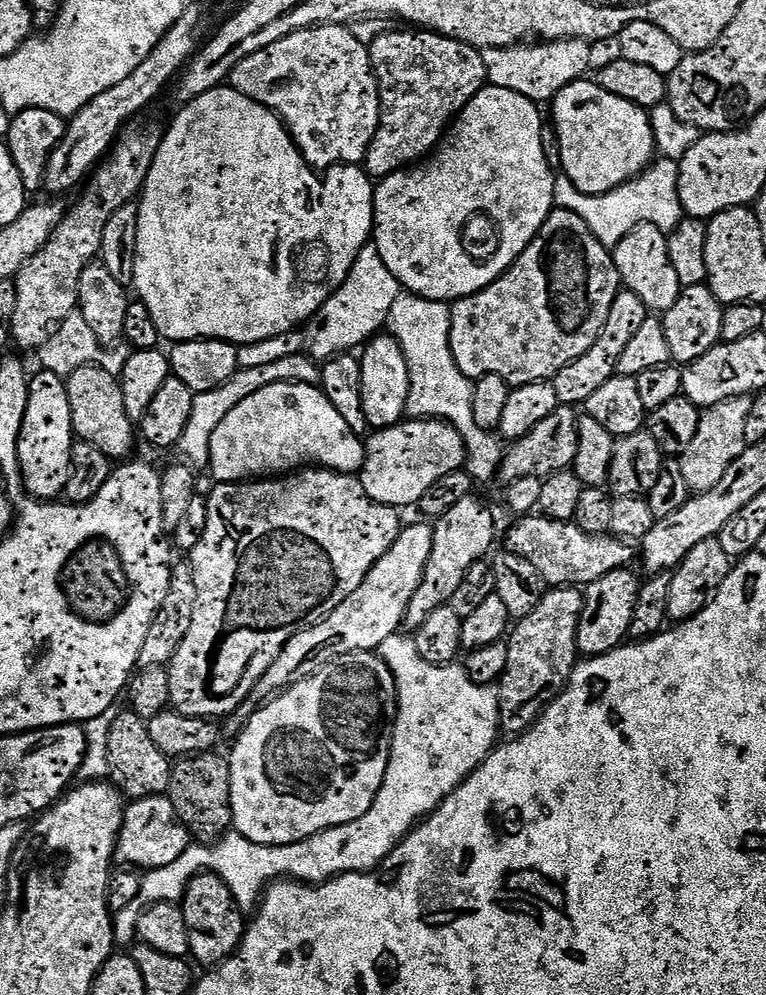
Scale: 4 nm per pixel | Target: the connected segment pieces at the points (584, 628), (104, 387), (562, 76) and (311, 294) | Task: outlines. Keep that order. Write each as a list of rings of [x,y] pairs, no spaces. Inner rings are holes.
[[[631,567],[619,568],[583,589],[584,605],[576,631],[577,653],[588,658],[601,656],[613,652],[628,640],[630,618],[634,618],[634,606],[638,606],[642,583],[641,577],[636,577],[632,571]]]
[[[84,367],[67,376],[72,431],[79,439],[98,446],[113,462],[124,462],[138,444],[138,428],[126,414],[126,398],[117,377],[111,376],[102,367]]]
[[[549,40],[547,42],[525,42],[510,48],[483,49],[486,62],[487,83],[494,88],[514,90],[537,102],[551,102],[568,84],[581,79],[589,71],[590,44],[586,40]]]
[[[221,86],[210,90],[206,94],[202,94],[198,98],[187,101],[183,105],[184,108],[172,120],[172,125],[160,137],[160,145],[158,146],[158,154],[154,158],[154,162],[150,166],[150,174],[144,183],[144,190],[138,197],[140,209],[138,210],[138,250],[134,258],[134,278],[132,284],[134,285],[134,292],[138,295],[139,303],[146,306],[146,310],[150,310],[150,318],[154,318],[154,326],[158,326],[161,337],[168,342],[179,342],[181,340],[226,340],[230,344],[237,346],[242,344],[257,344],[263,340],[269,340],[275,336],[285,336],[288,332],[297,331],[301,326],[307,325],[308,321],[315,317],[316,313],[320,311],[329,298],[337,292],[344,284],[344,280],[350,274],[350,270],[354,266],[354,262],[358,258],[358,254],[370,243],[370,237],[374,232],[374,180],[364,171],[363,167],[354,164],[337,164],[335,168],[327,169],[323,173],[324,180],[319,180],[317,173],[312,169],[308,163],[305,162],[300,151],[296,148],[296,144],[289,136],[287,128],[283,122],[277,118],[270,109],[262,106],[258,102],[254,102],[250,98],[246,98],[246,94],[242,94],[237,88],[231,86]]]

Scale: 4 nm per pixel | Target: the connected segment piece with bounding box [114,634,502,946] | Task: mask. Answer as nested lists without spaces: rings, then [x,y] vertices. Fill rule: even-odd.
[[[397,634],[386,638],[386,642],[382,642],[378,649],[378,655],[386,662],[386,666],[390,666],[390,670],[394,674],[396,679],[396,729],[392,735],[392,753],[390,754],[390,762],[388,763],[388,769],[386,770],[386,778],[382,782],[380,787],[380,793],[374,798],[374,802],[370,806],[370,810],[366,810],[366,814],[362,814],[362,818],[358,818],[354,822],[349,824],[343,824],[337,828],[331,828],[330,830],[322,830],[318,834],[314,834],[310,838],[305,840],[299,840],[293,844],[259,844],[258,842],[250,842],[250,838],[240,835],[239,832],[233,830],[224,837],[223,840],[219,840],[216,844],[202,844],[199,842],[189,843],[188,848],[182,854],[182,858],[177,858],[174,862],[170,862],[170,866],[158,866],[157,868],[147,869],[143,873],[144,881],[142,882],[142,890],[138,890],[138,898],[134,898],[134,902],[130,906],[126,906],[126,910],[115,913],[114,916],[114,931],[116,934],[116,944],[122,946],[122,944],[128,944],[132,946],[137,943],[138,937],[136,935],[136,923],[140,921],[140,913],[144,909],[149,908],[151,904],[174,904],[184,899],[184,892],[190,886],[190,882],[195,876],[200,875],[201,872],[212,872],[215,876],[220,876],[222,882],[226,882],[226,886],[230,886],[230,894],[234,894],[236,904],[241,910],[252,910],[259,905],[266,889],[273,882],[279,881],[281,878],[291,878],[297,882],[303,882],[306,884],[322,884],[325,880],[333,880],[336,876],[342,876],[346,872],[371,872],[379,869],[392,851],[396,849],[408,837],[408,833],[416,827],[417,824],[421,823],[425,818],[432,815],[435,812],[436,807],[440,805],[444,799],[449,796],[453,790],[455,790],[462,781],[464,781],[471,772],[475,772],[476,768],[487,758],[488,753],[493,748],[497,747],[498,739],[496,735],[501,735],[502,729],[500,726],[500,693],[495,687],[485,686],[482,684],[476,684],[471,680],[468,675],[465,674],[463,667],[457,666],[456,664],[445,664],[443,666],[439,664],[427,664],[422,658],[422,654],[418,654],[418,646],[416,645],[415,639],[408,634]]]

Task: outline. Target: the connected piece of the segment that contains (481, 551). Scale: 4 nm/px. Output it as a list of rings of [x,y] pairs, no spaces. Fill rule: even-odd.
[[[472,494],[462,498],[435,521],[432,529],[432,549],[426,562],[424,580],[418,590],[414,590],[414,598],[410,598],[410,606],[404,615],[405,629],[421,628],[434,610],[451,605],[454,590],[458,590],[462,578],[466,578],[466,570],[481,563],[487,557],[484,555],[491,550],[492,543],[496,540],[496,520],[492,517],[491,510],[475,498]]]

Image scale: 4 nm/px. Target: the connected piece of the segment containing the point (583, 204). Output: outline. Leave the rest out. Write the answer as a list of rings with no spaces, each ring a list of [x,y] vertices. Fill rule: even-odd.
[[[660,158],[649,164],[634,179],[601,196],[582,194],[568,176],[560,174],[556,176],[554,186],[555,207],[578,214],[578,218],[582,218],[586,226],[590,226],[594,238],[598,238],[604,248],[615,250],[618,242],[622,242],[622,238],[626,238],[626,234],[630,234],[638,226],[653,224],[667,234],[674,231],[680,221],[685,219],[686,213],[678,198],[679,173],[680,165],[677,161]]]

